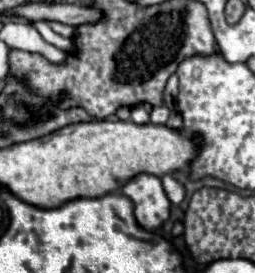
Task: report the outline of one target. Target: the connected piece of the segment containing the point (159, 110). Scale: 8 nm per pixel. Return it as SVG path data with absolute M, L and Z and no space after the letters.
M165 104L153 106L153 110L151 110L151 122L153 124L165 124L167 118L169 118L169 108Z

